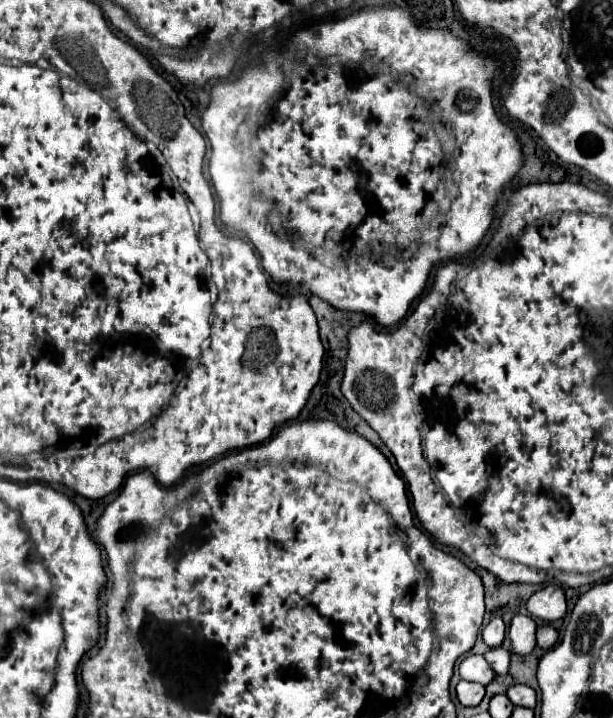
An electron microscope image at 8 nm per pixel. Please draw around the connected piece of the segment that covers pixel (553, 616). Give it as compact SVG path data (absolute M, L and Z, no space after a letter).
M546 585L538 593L534 593L526 601L526 607L532 617L542 621L558 621L566 615L566 609L568 609L564 591L558 585Z

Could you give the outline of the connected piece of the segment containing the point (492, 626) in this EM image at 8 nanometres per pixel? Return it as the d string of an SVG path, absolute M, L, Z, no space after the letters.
M494 617L482 631L484 643L488 647L500 647L504 641L504 621L500 617Z

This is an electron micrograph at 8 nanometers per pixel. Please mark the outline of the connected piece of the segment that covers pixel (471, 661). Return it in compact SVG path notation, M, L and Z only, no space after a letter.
M470 655L460 663L460 677L464 681L472 681L472 683L482 683L488 685L496 675L492 673L490 665L484 661L482 655Z

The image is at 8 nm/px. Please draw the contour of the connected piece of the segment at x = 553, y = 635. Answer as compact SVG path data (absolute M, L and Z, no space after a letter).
M540 625L536 637L538 637L538 647L540 649L552 649L558 641L558 631L550 625Z

